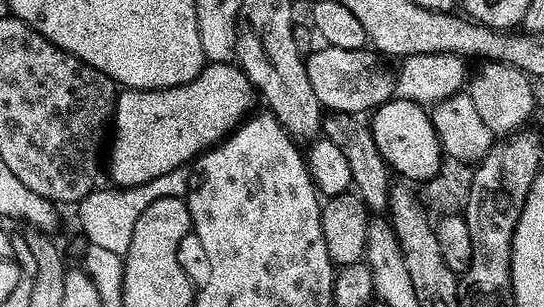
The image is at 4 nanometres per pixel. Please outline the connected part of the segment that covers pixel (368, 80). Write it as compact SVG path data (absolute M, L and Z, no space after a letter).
M328 46L314 47L304 57L307 78L311 78L311 87L315 89L315 98L319 98L322 109L333 114L366 114L372 113L381 104L394 99L395 76L389 73L376 51L356 48L339 50Z

